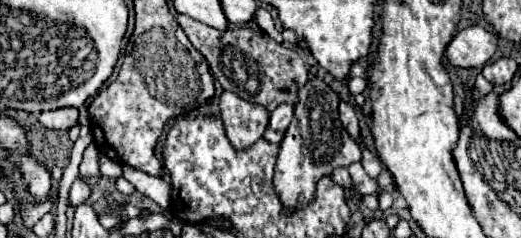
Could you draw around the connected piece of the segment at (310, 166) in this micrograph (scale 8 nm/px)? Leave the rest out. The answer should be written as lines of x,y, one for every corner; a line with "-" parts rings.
319,77
309,79
299,89
299,99
293,111
295,117
291,119
283,141
279,143
279,157
273,175
273,189
279,195
285,213
305,209
315,199
315,187
321,177
331,175
331,171
337,167
347,167
355,161
361,161
361,149
343,129
337,105
337,93

